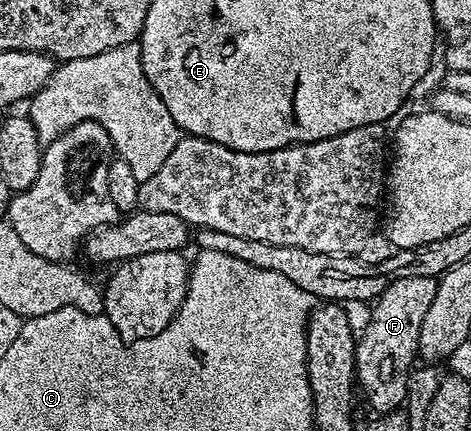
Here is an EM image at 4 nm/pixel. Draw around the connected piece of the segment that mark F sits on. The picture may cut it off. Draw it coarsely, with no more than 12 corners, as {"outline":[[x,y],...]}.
{"outline":[[397,277],[354,347],[375,414],[403,406],[432,277]]}

